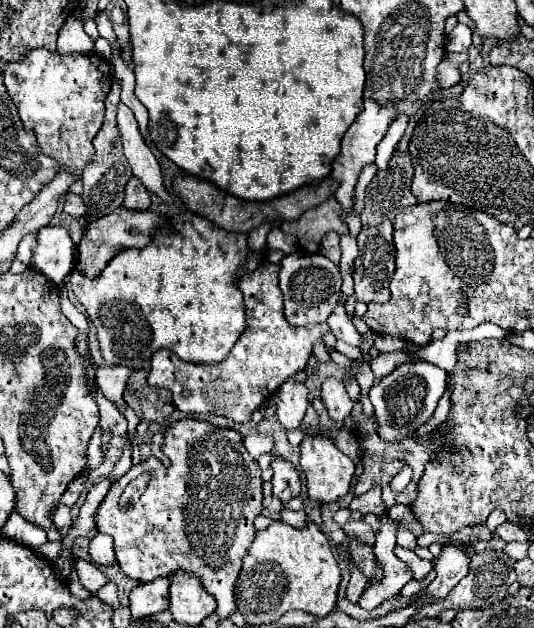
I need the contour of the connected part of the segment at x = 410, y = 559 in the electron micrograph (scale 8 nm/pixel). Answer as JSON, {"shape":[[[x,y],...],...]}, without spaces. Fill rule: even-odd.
{"shape":[[[396,546],[396,548],[394,548],[394,554],[412,568],[416,580],[426,578],[426,574],[432,570],[432,562],[430,562],[430,560],[420,560],[412,550],[406,550],[406,548],[402,548],[402,546]]]}

